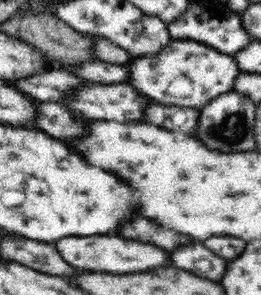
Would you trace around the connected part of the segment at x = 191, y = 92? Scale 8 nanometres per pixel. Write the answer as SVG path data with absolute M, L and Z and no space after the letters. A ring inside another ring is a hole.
M174 40L162 54L130 60L130 84L144 98L170 108L202 110L214 98L234 92L238 76L244 74L232 54L222 54L196 40Z

